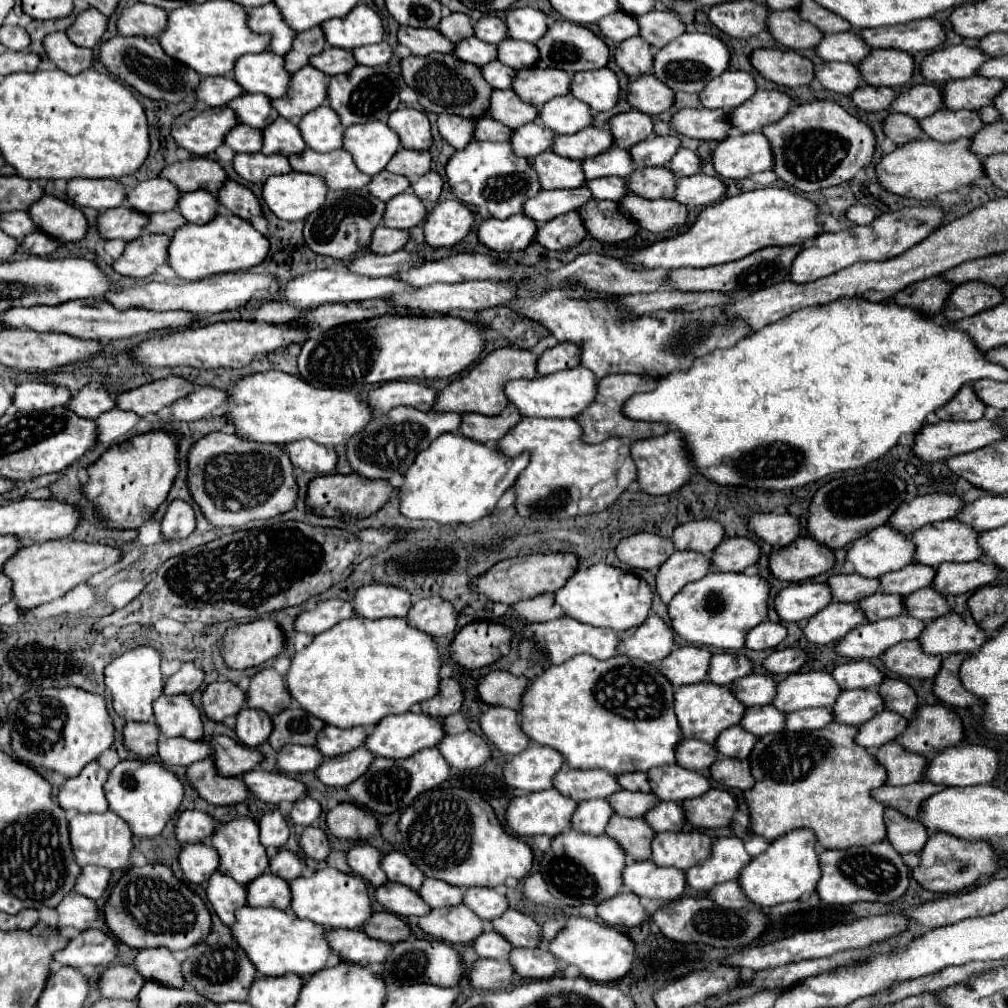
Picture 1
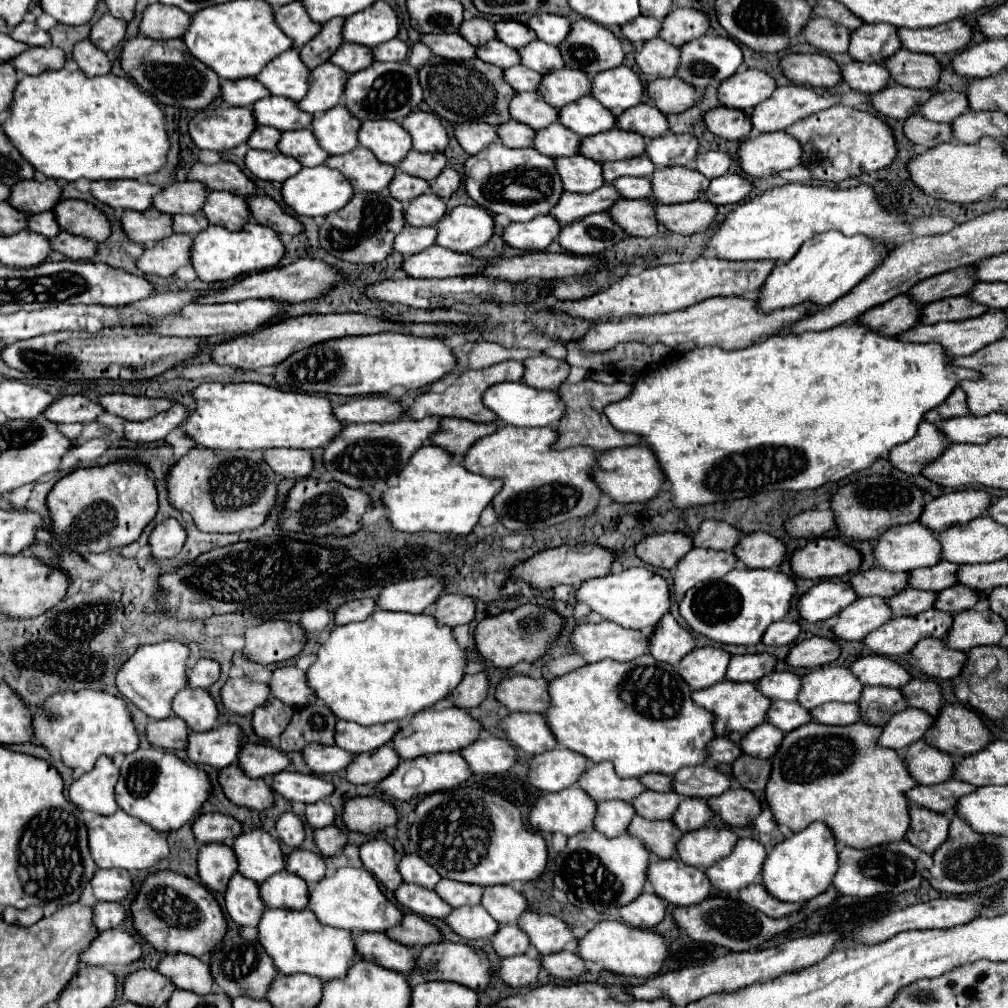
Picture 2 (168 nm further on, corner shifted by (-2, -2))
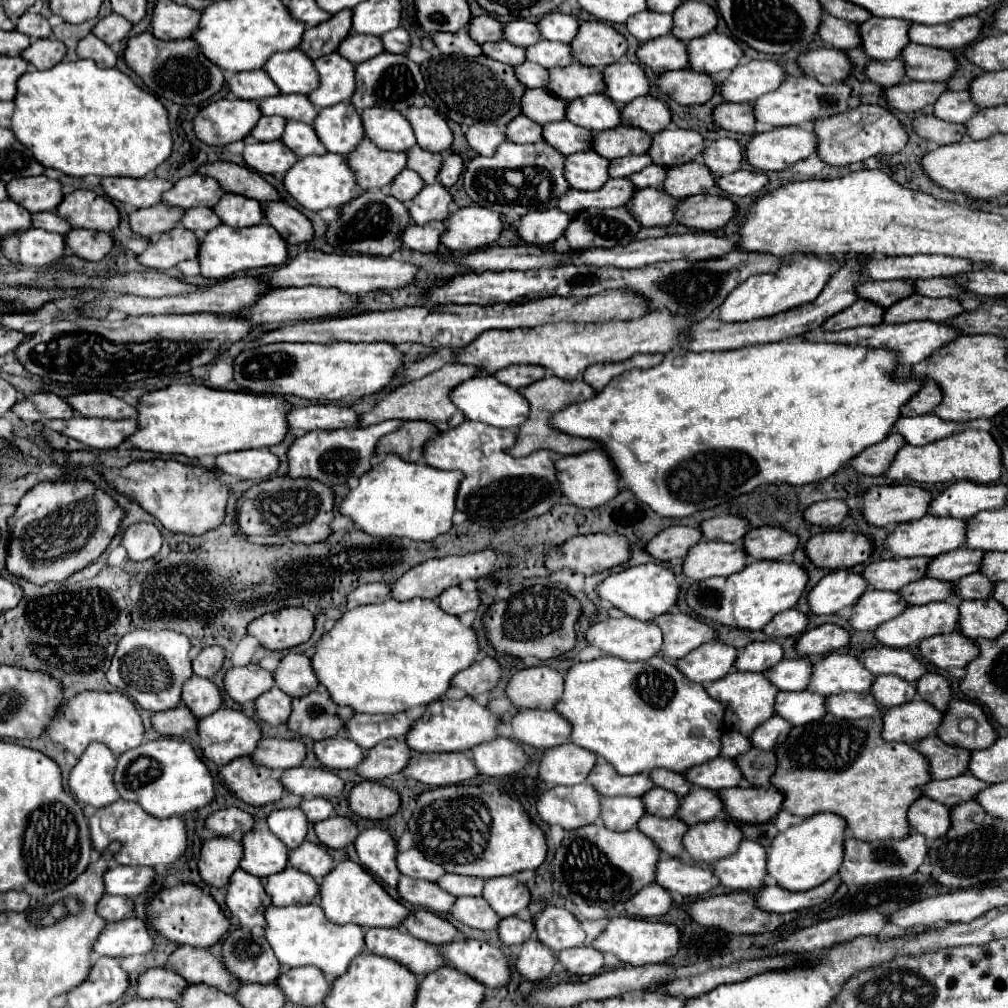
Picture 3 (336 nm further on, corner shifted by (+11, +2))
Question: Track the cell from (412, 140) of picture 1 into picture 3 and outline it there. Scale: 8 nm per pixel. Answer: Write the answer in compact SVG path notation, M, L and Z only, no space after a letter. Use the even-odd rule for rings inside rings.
M411 106L405 114L415 130L417 144L421 148L427 148L429 152L449 152L453 144L453 132L443 116L437 114L437 110L429 106Z

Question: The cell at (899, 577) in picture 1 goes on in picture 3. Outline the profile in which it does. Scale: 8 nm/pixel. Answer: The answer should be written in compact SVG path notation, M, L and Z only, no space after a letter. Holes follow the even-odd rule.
M959 548L957 552L947 552L931 560L927 576L939 578L939 580L951 580L957 582L959 578L979 572L981 570L981 560L983 560L981 550L971 550L971 548Z

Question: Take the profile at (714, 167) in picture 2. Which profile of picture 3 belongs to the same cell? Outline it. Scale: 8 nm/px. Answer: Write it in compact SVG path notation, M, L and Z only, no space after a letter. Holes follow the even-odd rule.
M721 138L711 142L703 152L703 162L719 178L741 168L743 148L733 138Z

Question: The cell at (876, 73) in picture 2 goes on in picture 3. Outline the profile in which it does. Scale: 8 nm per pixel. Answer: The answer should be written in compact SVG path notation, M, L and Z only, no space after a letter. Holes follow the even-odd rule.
M901 58L885 60L885 62L873 60L873 62L865 68L865 76L867 76L871 82L881 84L883 88L897 86L899 82L905 80L905 62L903 62Z

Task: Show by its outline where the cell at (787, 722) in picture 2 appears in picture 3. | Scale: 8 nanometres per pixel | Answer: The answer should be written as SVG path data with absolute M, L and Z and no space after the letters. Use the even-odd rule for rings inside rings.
M779 692L775 712L795 726L819 720L827 714L827 698L817 692Z

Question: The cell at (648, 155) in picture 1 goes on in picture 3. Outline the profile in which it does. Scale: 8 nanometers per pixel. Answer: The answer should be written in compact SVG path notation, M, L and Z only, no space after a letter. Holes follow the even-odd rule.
M665 128L653 136L649 156L655 164L669 168L695 160L705 150L705 140L697 130Z

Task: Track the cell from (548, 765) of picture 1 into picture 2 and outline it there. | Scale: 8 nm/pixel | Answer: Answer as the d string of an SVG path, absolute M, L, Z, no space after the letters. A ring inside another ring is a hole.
M558 746L532 758L528 768L528 782L542 792L558 792L576 784L586 766L588 760L584 756Z

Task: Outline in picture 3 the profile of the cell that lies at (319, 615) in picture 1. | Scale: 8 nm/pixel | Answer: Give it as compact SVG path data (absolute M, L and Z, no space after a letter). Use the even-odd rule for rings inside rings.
M375 582L375 584L363 584L361 588L353 590L347 600L351 606L357 606L357 604L385 602L389 598L391 598L391 586L383 584L383 582Z

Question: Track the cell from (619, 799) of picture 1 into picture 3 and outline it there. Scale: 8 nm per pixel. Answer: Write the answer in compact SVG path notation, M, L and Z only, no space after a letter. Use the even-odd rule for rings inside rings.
M653 788L649 790L645 796L645 810L653 816L659 816L659 818L671 818L677 814L677 808L679 808L679 798L675 792L669 792L665 788Z

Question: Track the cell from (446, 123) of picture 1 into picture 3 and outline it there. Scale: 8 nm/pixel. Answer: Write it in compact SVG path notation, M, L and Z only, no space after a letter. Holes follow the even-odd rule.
M481 122L469 126L465 130L465 138L471 144L471 148L481 156L493 156L499 144L507 142L507 136L501 128L497 128L495 124L481 124Z

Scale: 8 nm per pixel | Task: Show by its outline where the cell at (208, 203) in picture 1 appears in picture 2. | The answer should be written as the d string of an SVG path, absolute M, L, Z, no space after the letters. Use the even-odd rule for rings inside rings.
M210 192L202 212L210 224L224 226L228 230L238 230L248 220L248 208L242 196L230 192Z

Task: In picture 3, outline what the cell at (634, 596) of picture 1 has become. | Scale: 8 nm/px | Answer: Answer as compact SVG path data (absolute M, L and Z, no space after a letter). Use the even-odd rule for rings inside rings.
M655 562L633 566L617 574L609 574L597 586L597 594L601 596L601 600L611 602L615 608L623 610L627 616L637 618L637 620L655 620L657 616L665 614L671 606L677 604L679 592L681 588L675 580L675 574L669 568L663 568L661 564L655 564Z

